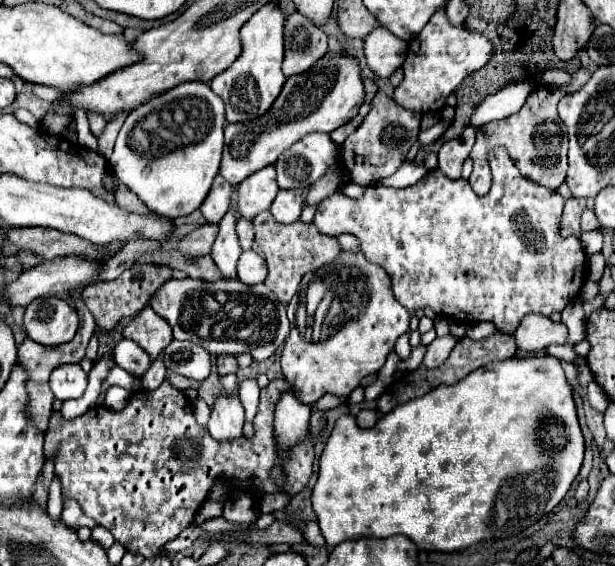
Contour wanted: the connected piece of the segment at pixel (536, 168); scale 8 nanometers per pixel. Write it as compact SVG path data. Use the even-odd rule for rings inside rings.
M580 67L576 73L572 73L572 83L568 87L540 87L536 89L524 103L524 107L502 119L496 123L488 123L484 127L478 129L476 133L476 143L472 147L472 161L474 161L474 171L470 175L470 185L472 191L476 195L486 195L490 191L490 181L492 181L492 173L490 173L490 163L488 163L488 153L494 147L506 147L510 153L510 159L514 161L514 165L520 169L520 173L532 181L538 183L550 191L558 191L558 187L564 183L566 179L566 153L568 153L568 135L566 135L566 125L560 121L558 117L558 101L568 95L578 91L580 87L586 85L586 81L590 79L590 71Z

